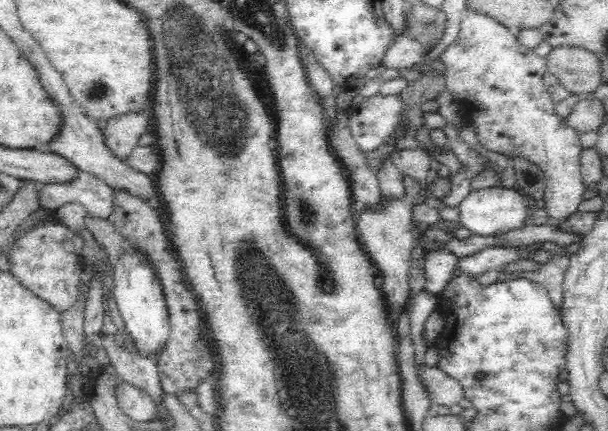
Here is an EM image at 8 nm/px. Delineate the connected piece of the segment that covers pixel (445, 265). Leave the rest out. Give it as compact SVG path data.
M444 247L430 250L425 257L424 291L438 297L457 273L459 258Z

